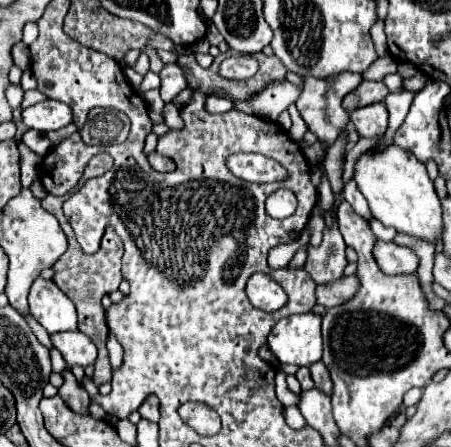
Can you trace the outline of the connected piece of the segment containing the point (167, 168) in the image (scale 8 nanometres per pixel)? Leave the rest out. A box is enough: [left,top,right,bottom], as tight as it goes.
[147,152,176,173]

